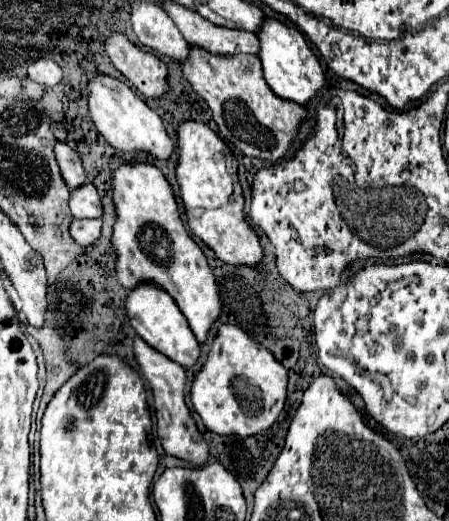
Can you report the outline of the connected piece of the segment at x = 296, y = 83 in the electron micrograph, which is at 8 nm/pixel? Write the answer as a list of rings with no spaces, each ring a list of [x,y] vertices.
[[[266,19],[262,25],[262,31],[258,33],[258,39],[260,39],[260,61],[264,69],[264,79],[270,85],[270,89],[280,99],[294,101],[306,107],[308,101],[316,97],[316,93],[324,87],[326,77],[324,77],[318,57],[308,47],[302,33],[296,31],[294,27],[286,27],[284,23],[276,19]]]

